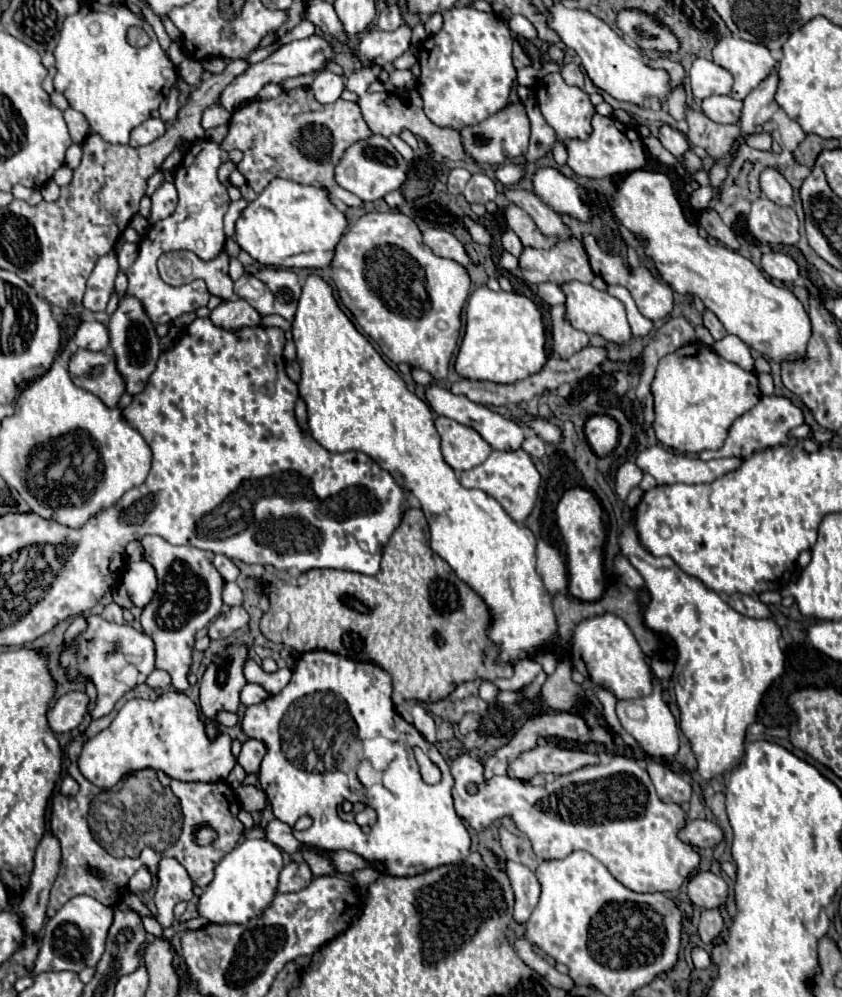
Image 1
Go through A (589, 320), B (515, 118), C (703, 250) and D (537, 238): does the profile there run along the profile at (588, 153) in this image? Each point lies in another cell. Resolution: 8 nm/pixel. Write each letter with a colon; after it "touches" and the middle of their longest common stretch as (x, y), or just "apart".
A: apart
B: apart
C: touches (633, 171)
D: apart

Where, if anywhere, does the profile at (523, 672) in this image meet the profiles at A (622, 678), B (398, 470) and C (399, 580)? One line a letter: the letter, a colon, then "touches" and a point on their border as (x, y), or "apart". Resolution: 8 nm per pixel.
A: apart
B: touches (523, 658)
C: touches (506, 677)

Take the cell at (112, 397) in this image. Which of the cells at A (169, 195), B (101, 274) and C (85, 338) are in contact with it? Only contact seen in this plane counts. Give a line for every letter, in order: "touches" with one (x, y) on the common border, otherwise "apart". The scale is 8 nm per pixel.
A: apart
B: apart
C: touches (92, 349)

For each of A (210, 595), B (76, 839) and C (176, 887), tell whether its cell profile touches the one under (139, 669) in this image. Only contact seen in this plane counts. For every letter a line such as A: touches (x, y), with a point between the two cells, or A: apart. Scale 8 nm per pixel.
A: touches (153, 646)
B: touches (123, 695)
C: apart

